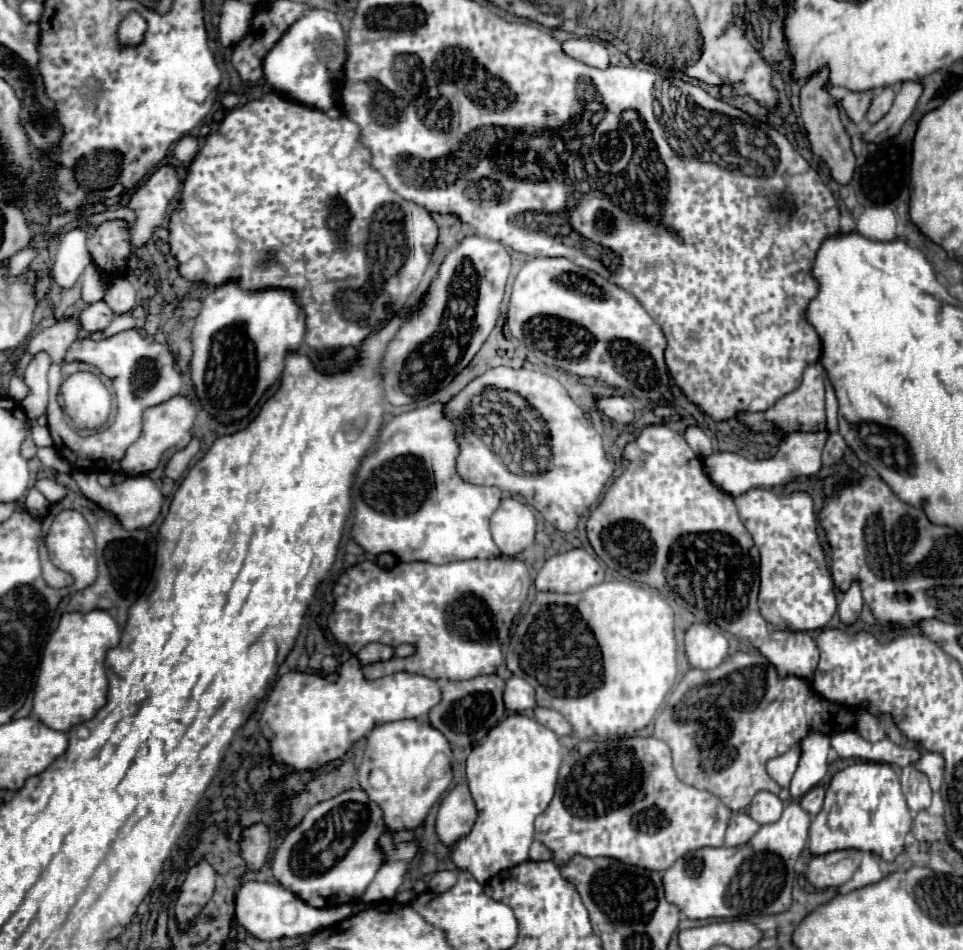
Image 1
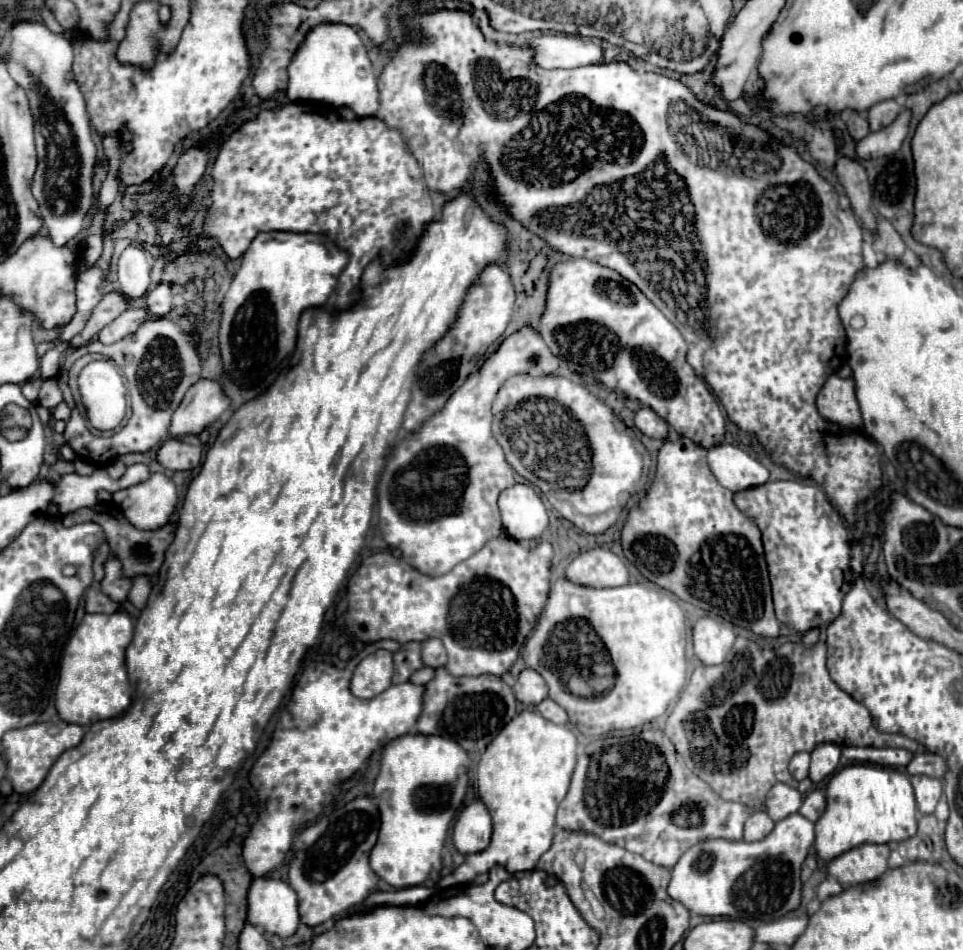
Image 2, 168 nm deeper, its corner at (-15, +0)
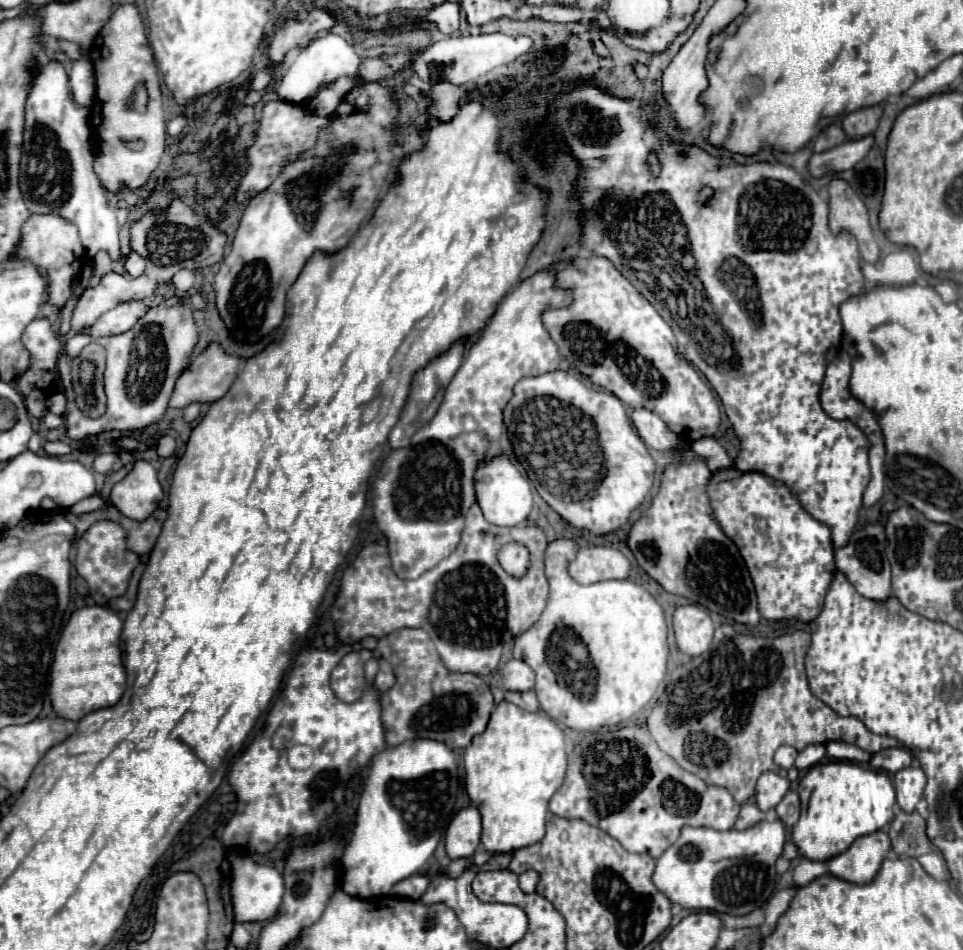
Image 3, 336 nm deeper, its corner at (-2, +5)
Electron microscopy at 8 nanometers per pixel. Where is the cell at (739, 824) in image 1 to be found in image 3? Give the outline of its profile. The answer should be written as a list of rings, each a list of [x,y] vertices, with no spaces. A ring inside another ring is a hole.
[[[744,803],[742,809],[740,809],[740,815],[738,815],[738,821],[734,825],[734,829],[738,831],[744,831],[744,829],[750,829],[752,825],[756,825],[758,821],[762,821],[766,815],[754,805],[754,803]]]

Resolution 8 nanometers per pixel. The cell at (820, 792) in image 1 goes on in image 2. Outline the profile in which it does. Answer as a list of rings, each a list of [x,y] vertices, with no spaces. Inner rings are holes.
[[[813,790],[805,796],[805,800],[799,808],[799,814],[811,822],[817,822],[819,816],[823,814],[823,808],[825,808],[825,794],[821,790]]]

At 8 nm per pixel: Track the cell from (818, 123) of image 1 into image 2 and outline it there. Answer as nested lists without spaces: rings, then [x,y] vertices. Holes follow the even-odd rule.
[[[839,158],[837,166],[835,166],[835,174],[839,184],[843,186],[851,208],[855,212],[855,216],[859,218],[859,222],[875,234],[877,228],[877,216],[871,210],[871,188],[867,182],[867,172],[865,168],[857,162],[857,160],[849,160],[849,158]]]

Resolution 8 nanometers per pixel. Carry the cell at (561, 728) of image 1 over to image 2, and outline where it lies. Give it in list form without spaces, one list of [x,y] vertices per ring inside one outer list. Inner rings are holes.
[[[545,698],[541,704],[537,704],[535,706],[535,710],[543,716],[543,718],[547,718],[547,720],[551,720],[551,722],[555,722],[555,724],[567,724],[567,712],[557,704],[557,702],[553,702],[551,698]]]

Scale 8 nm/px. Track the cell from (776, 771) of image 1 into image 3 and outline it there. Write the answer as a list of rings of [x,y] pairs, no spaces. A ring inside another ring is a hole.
[[[782,745],[782,747],[776,751],[774,761],[776,761],[776,765],[780,765],[780,767],[784,767],[784,769],[790,769],[790,767],[794,765],[796,755],[798,755],[798,751],[796,751],[794,747],[790,747],[790,745]]]

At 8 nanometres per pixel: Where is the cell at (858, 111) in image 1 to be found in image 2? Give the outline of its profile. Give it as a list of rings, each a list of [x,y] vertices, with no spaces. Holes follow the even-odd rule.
[[[851,112],[847,116],[847,130],[851,134],[851,138],[855,142],[863,140],[867,134],[869,134],[869,124],[867,124],[867,118],[865,114],[859,114],[859,112]]]

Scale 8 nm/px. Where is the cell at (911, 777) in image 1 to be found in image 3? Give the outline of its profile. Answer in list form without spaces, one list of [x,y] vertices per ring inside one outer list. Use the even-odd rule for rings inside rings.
[[[908,767],[894,775],[896,801],[902,811],[912,813],[916,803],[922,799],[922,791],[926,787],[926,775],[920,767]]]

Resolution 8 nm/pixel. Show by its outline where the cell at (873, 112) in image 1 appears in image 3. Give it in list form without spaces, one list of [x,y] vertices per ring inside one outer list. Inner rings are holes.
[[[880,105],[862,107],[862,109],[852,111],[850,115],[846,115],[842,119],[842,129],[846,131],[846,135],[850,139],[858,139],[858,137],[874,133],[874,129],[878,127],[880,117],[882,117],[882,107]]]

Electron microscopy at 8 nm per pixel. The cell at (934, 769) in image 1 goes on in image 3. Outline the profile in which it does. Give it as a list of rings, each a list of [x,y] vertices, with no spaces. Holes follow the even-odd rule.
[[[894,747],[894,749],[882,749],[878,753],[874,753],[870,765],[874,769],[882,769],[888,773],[896,773],[900,769],[906,769],[912,765],[912,755],[908,749],[904,747]]]

